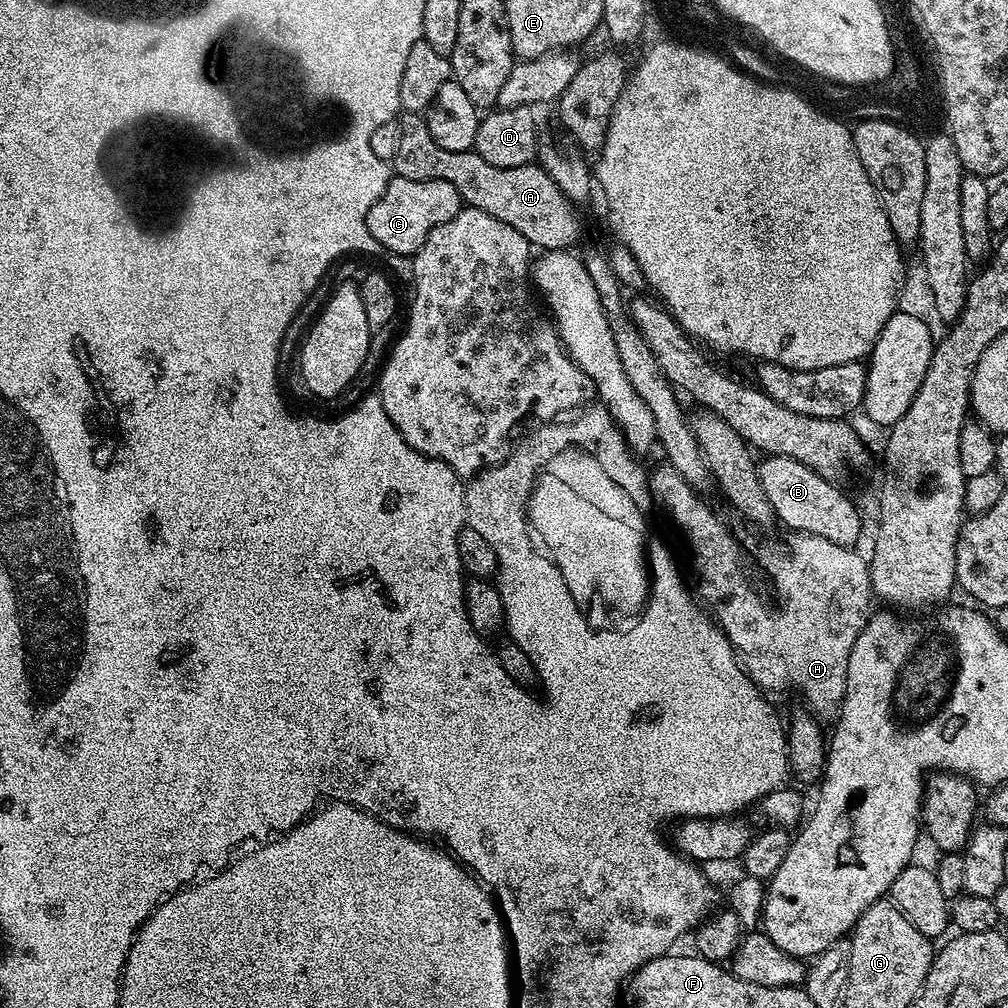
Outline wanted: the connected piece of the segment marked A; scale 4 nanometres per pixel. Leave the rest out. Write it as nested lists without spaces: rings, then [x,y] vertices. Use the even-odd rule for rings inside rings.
[[[401,111],[399,124],[396,153],[390,159],[390,168],[395,175],[411,180],[450,182],[467,207],[482,210],[482,214],[490,214],[490,218],[498,218],[498,222],[506,222],[506,226],[514,226],[514,230],[518,230],[518,234],[525,236],[529,245],[537,249],[568,250],[573,247],[572,243],[580,236],[577,205],[570,203],[566,194],[554,186],[554,178],[550,178],[539,163],[503,168],[490,166],[490,162],[475,150],[442,150],[442,146],[430,138],[427,119],[418,112]]]

